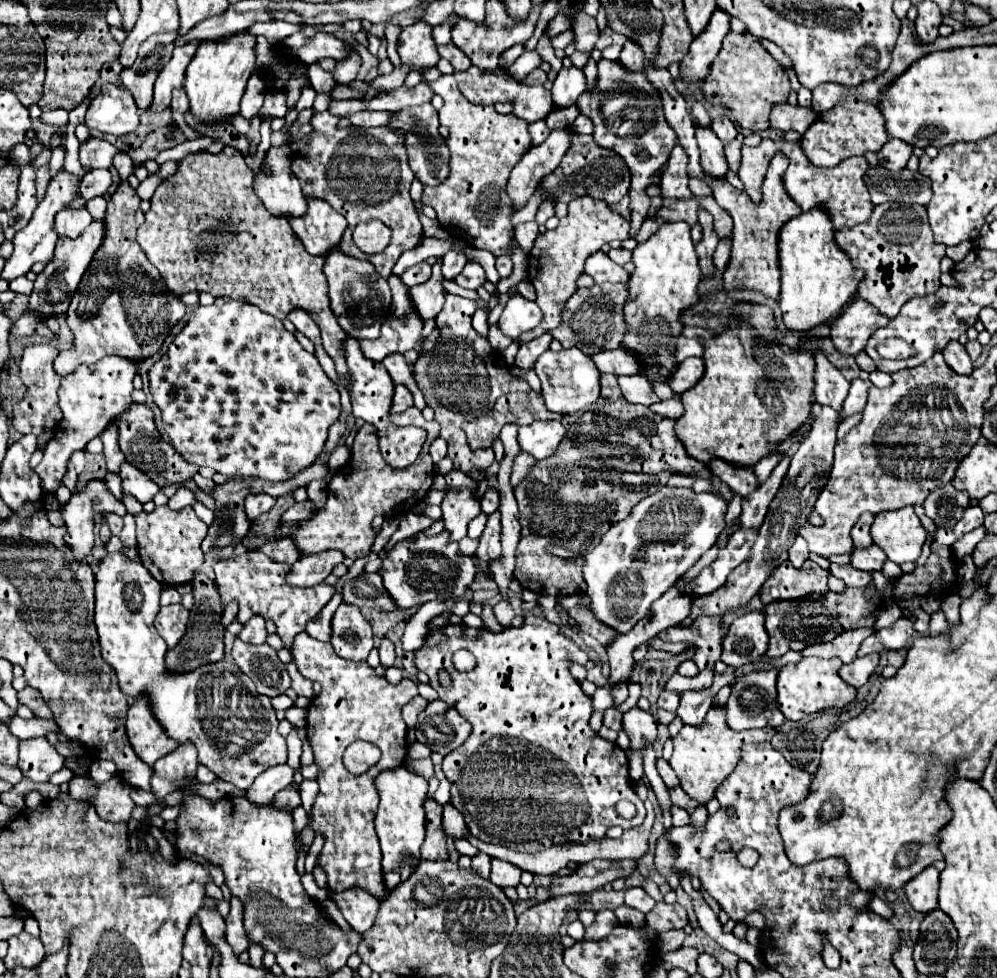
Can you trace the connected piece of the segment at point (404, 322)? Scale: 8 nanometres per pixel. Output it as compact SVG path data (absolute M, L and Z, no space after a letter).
M392 274L388 284L392 288L392 306L388 318L382 324L380 338L372 342L360 342L364 356L374 362L380 362L394 352L404 354L414 350L424 328L424 320L418 320L418 314L414 308L410 308L410 292L406 292L408 286L402 282L402 278Z

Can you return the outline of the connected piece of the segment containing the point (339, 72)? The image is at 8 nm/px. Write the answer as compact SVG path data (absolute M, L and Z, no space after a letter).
M352 50L348 62L336 64L336 68L334 68L334 72L332 72L332 74L334 74L334 80L336 80L338 84L350 84L350 82L356 78L360 66L362 66L362 58L360 58L360 54L358 54L356 50Z

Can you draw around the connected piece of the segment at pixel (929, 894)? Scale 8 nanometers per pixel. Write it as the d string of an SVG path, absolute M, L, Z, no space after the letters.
M928 866L906 884L904 892L910 906L918 912L930 912L938 908L938 870L934 866Z

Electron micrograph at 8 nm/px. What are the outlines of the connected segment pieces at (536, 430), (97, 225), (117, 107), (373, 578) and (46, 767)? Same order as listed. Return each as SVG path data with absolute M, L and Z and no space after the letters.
M536 420L534 424L518 428L518 444L536 460L552 456L564 438L566 428L558 420Z
M92 222L86 232L82 232L82 236L74 238L74 240L58 240L56 250L54 250L54 258L50 260L50 264L46 264L44 274L40 272L34 280L34 290L30 294L30 306L34 310L40 310L44 316L48 314L64 314L68 310L68 304L76 292L76 286L80 282L80 278L84 276L94 252L100 248L100 236L104 236L104 222Z
M106 84L98 96L92 98L84 124L102 134L130 134L138 126L138 108L124 86Z
M360 574L344 584L344 602L354 604L358 608L370 606L380 610L396 610L390 594L382 584L382 576L376 574Z
M31 738L19 743L18 768L24 778L34 782L46 782L54 772L64 766L64 758L46 738Z

